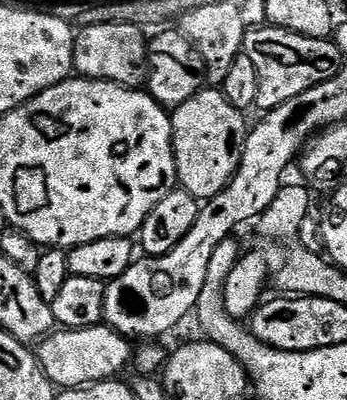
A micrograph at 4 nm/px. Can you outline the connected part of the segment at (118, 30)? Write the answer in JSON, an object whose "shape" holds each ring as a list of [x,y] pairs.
{"shape":[[[107,23],[85,27],[76,37],[74,67],[83,78],[104,79],[108,83],[121,83],[124,87],[136,89],[148,77],[148,44],[145,32],[134,25]]]}

